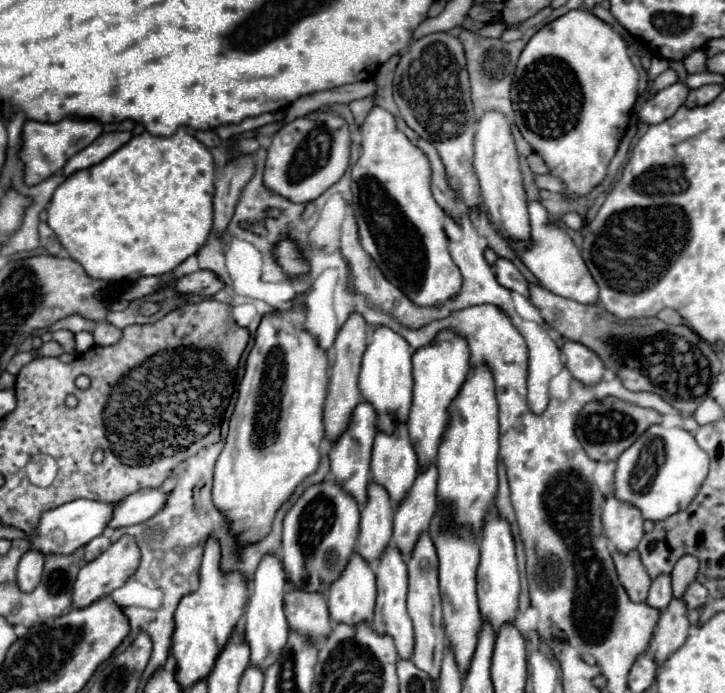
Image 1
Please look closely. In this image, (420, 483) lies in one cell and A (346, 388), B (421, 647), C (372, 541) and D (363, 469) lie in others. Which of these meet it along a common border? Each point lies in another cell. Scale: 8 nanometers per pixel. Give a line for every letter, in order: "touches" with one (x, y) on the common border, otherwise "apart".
A: apart
B: touches (415, 542)
C: touches (392, 524)
D: apart

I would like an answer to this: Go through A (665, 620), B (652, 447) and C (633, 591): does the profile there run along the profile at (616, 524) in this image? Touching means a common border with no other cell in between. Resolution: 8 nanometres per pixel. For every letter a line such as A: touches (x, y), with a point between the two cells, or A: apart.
A: apart
B: touches (630, 505)
C: touches (623, 553)

